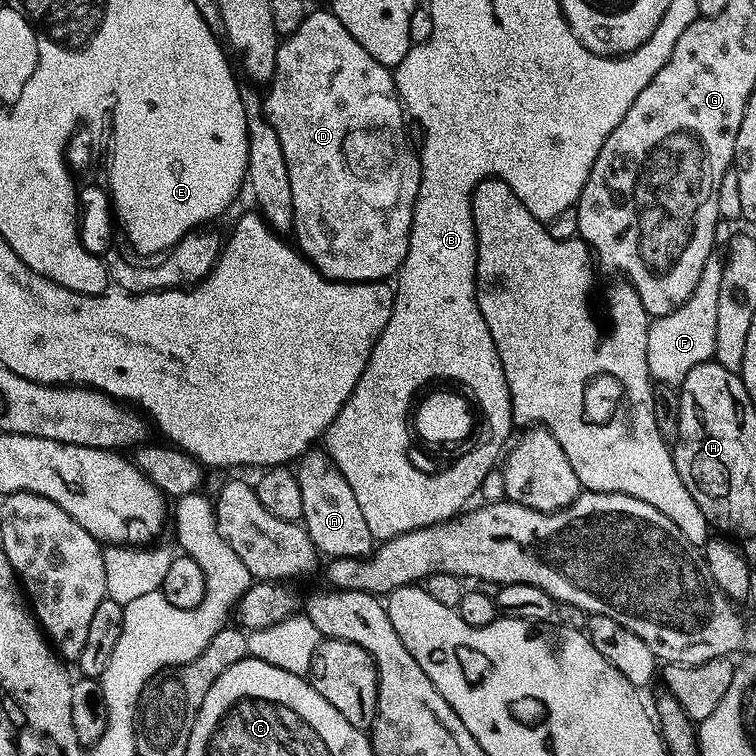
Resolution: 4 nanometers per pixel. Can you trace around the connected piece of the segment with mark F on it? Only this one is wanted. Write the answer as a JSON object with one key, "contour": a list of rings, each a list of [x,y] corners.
{"contour":[[[714,254],[702,270],[702,278],[694,294],[672,314],[655,317],[648,326],[648,365],[653,381],[683,385],[684,379],[698,366],[715,361],[718,344],[718,301],[722,294],[722,274],[726,260]]]}

